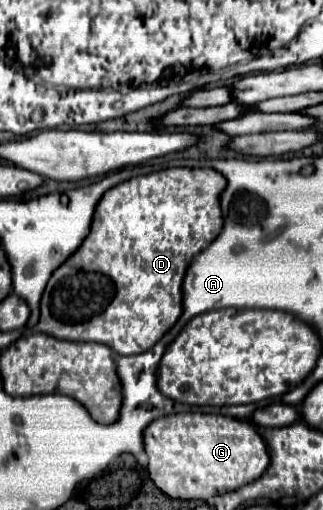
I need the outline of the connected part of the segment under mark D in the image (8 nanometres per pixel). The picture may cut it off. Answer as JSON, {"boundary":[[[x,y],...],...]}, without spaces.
{"boundary":[[[167,168],[167,170],[159,170],[159,172],[151,172],[147,176],[137,176],[127,180],[125,184],[117,184],[115,188],[107,190],[105,196],[101,198],[101,202],[95,208],[95,216],[93,216],[93,226],[91,232],[87,236],[87,240],[81,244],[81,248],[65,262],[59,266],[59,270],[51,276],[51,282],[47,284],[45,292],[43,292],[43,300],[41,300],[41,318],[37,322],[37,326],[33,328],[35,332],[45,332],[51,334],[55,338],[61,340],[75,340],[75,342],[99,342],[99,344],[107,344],[111,350],[115,350],[117,354],[123,356],[131,356],[131,354],[143,354],[147,350],[151,350],[179,320],[179,316],[183,314],[183,292],[181,292],[181,284],[185,278],[185,272],[189,268],[189,262],[203,250],[207,248],[223,230],[223,212],[221,212],[221,192],[227,188],[227,180],[225,176],[221,176],[217,170],[211,168]]]}

